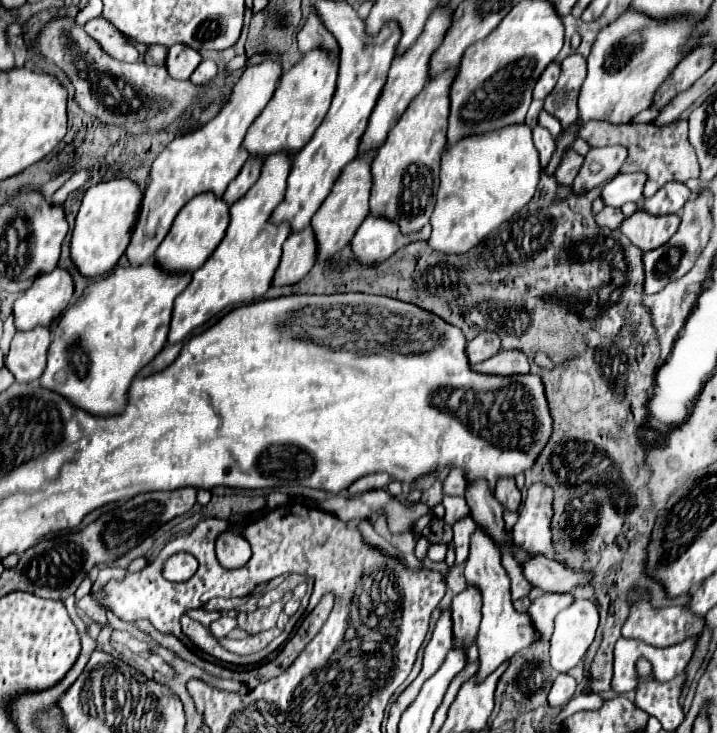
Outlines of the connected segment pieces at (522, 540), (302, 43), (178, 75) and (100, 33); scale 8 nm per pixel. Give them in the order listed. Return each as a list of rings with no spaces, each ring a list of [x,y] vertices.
[[[533,483],[527,489],[527,499],[519,509],[519,521],[513,527],[513,541],[529,557],[543,555],[551,561],[565,563],[553,549],[551,535],[553,517],[553,489],[547,483]]]
[[[315,7],[311,9],[305,25],[297,33],[297,41],[299,41],[299,49],[303,55],[309,53],[311,49],[317,49],[317,47],[325,47],[329,51],[339,51],[339,45],[337,45],[333,33],[323,25]]]
[[[177,45],[177,47],[169,49],[167,71],[173,79],[187,81],[201,61],[203,61],[203,57],[201,57],[199,51],[191,49],[191,47],[185,47],[185,45]]]
[[[103,17],[89,21],[85,25],[85,33],[99,43],[103,53],[107,53],[113,59],[119,59],[125,63],[135,63],[139,57],[137,49],[127,43],[125,35],[121,35],[121,31],[117,31],[117,27],[113,27],[111,23],[105,23]]]

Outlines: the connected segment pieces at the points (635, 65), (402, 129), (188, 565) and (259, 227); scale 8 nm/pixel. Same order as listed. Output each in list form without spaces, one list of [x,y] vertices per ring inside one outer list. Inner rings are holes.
[[[629,7],[613,23],[603,27],[587,57],[587,79],[577,102],[579,119],[623,125],[631,123],[637,113],[649,109],[659,85],[685,59],[697,23],[699,19],[693,19],[691,15],[655,19]]]
[[[447,69],[429,79],[429,83],[413,97],[397,125],[389,131],[387,141],[377,149],[373,159],[373,189],[371,213],[399,223],[401,233],[417,233],[429,223],[435,207],[439,161],[447,145],[447,117],[449,117],[449,89],[457,69]]]
[[[187,553],[171,556],[163,566],[163,576],[168,581],[187,581],[197,571],[197,561]]]
[[[285,151],[267,155],[257,183],[243,195],[243,199],[231,205],[231,223],[223,241],[213,251],[209,261],[205,261],[203,267],[193,273],[185,293],[175,299],[169,343],[185,341],[195,327],[201,327],[205,321],[219,315],[225,307],[261,299],[267,293],[281,261],[281,245],[293,233],[289,223],[275,225],[269,221],[273,209],[285,197],[285,181],[291,171],[291,163],[293,157]]]

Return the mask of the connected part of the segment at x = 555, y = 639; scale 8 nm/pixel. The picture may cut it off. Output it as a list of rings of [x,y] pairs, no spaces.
[[[577,599],[571,607],[561,611],[555,617],[555,631],[551,637],[551,667],[559,673],[567,673],[569,669],[573,669],[581,661],[581,657],[587,653],[589,645],[593,643],[597,625],[599,625],[599,611],[593,601]]]

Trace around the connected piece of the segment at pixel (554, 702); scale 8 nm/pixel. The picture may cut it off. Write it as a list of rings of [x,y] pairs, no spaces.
[[[559,675],[551,687],[547,700],[552,707],[565,705],[575,693],[577,681],[571,675]]]

